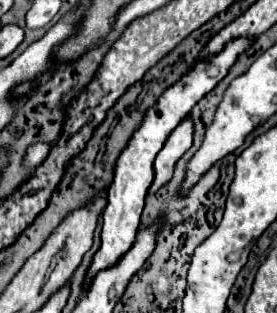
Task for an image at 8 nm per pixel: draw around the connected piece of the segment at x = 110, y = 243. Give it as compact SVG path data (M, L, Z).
M239 38L229 42L219 54L211 56L205 62L195 64L177 84L173 84L171 88L167 88L167 92L161 94L161 98L155 102L153 108L147 110L143 124L139 126L139 130L133 134L133 138L129 140L129 146L121 152L117 166L115 166L115 178L113 184L107 190L107 206L103 210L103 232L101 232L101 246L93 256L93 262L85 274L85 282L83 282L83 290L89 288L89 282L93 282L95 274L99 270L111 268L115 266L115 262L119 262L121 254L125 254L135 238L137 238L137 230L139 230L139 216L143 210L143 202L145 202L145 194L153 182L153 160L159 154L159 150L163 148L165 140L169 138L169 134L181 124L181 120L185 120L191 112L191 108L207 94L211 92L227 74L229 66L237 60L237 56L251 44L249 38Z

